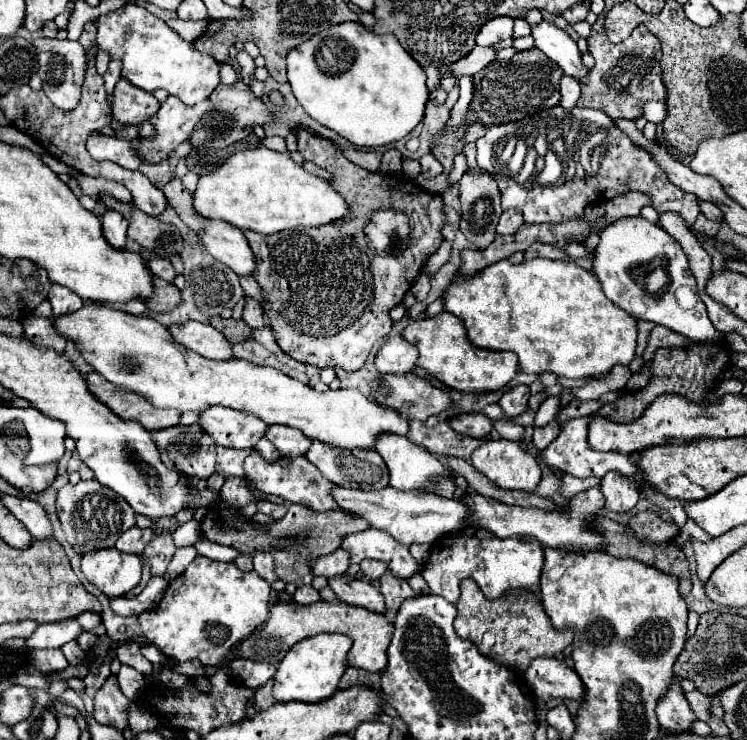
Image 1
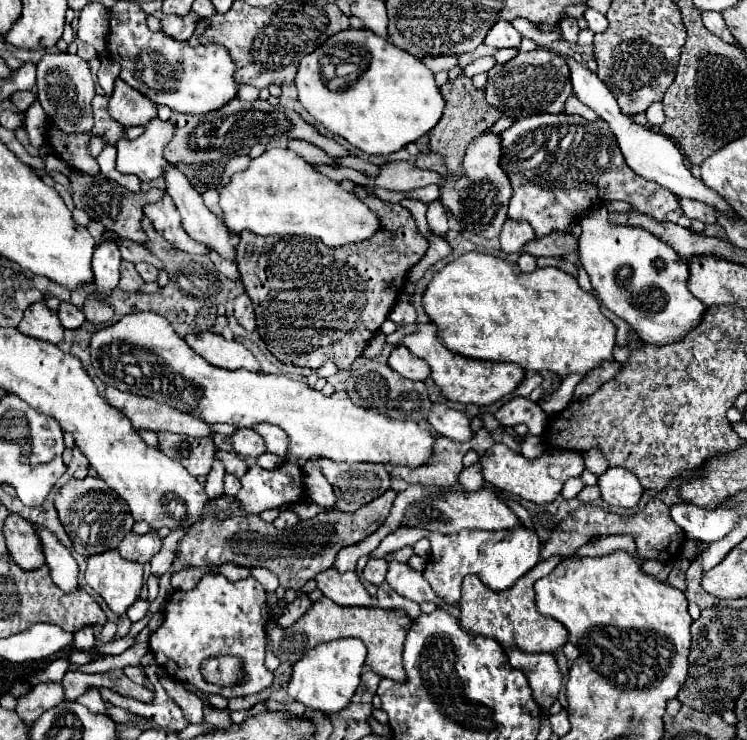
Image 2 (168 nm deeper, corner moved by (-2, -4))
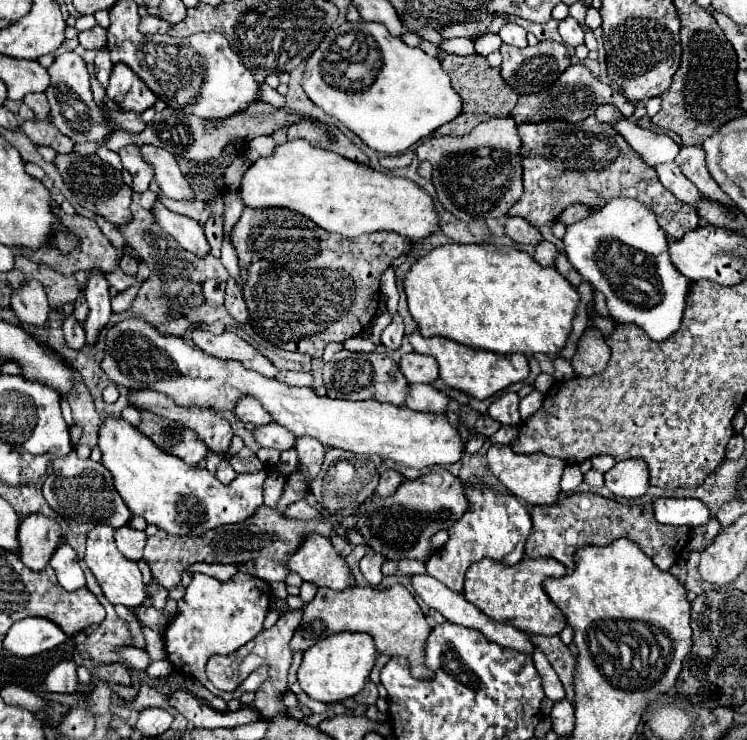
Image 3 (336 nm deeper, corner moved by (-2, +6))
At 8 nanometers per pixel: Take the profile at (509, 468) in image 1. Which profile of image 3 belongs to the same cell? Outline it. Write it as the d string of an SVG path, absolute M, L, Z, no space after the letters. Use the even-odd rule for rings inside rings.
M491 445L487 451L489 471L521 501L531 505L553 505L561 493L561 473L565 469L563 461L557 457L547 457L545 453L535 455L519 455L513 453L509 445Z

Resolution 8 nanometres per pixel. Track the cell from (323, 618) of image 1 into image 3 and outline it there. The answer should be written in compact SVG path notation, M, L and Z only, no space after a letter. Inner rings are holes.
M359 585L343 589L343 591L331 591L327 587L319 589L315 599L303 607L303 621L301 621L299 629L295 631L289 645L293 651L305 651L311 645L315 645L317 641L321 641L323 637L329 637L329 635L341 633L341 631L369 633L373 637L379 653L409 659L413 663L413 673L411 673L413 677L417 677L417 679L435 677L435 673L427 667L425 655L423 655L425 641L431 633L431 627L421 611L421 607L417 605L417 601L409 593L409 589L405 589L403 585L393 585L383 591L373 589L373 587L359 587Z

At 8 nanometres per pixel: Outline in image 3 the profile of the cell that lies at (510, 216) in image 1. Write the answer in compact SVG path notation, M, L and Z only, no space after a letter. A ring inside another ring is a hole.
M507 217L505 233L517 243L525 243L525 245L533 245L533 247L543 241L539 229L533 227L529 221L523 221L523 217Z

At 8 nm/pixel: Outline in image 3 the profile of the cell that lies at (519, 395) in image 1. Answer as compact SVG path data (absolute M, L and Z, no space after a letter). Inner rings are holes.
M505 393L497 401L491 403L487 415L501 425L517 425L521 421L519 415L519 397L517 393Z

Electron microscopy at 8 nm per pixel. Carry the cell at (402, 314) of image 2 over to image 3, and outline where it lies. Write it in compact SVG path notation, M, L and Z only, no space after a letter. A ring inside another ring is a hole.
M395 315L393 323L389 323L387 329L385 329L383 335L381 335L383 345L385 345L387 349L399 349L399 347L401 347L401 341L403 341L403 329L405 329L405 327L403 327L401 317Z

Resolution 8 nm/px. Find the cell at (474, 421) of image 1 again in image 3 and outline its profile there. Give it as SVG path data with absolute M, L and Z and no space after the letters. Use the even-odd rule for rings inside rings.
M407 385L409 393L405 397L405 407L407 409L415 409L415 411L439 411L445 413L447 411L447 397L435 389L433 385Z

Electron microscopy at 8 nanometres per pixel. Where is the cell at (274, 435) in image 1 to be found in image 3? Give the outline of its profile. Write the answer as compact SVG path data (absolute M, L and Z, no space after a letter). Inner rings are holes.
M239 397L237 405L233 407L233 415L243 421L243 423L251 423L255 427L263 427L267 423L271 423L271 415L263 409L263 405L255 399L255 397Z

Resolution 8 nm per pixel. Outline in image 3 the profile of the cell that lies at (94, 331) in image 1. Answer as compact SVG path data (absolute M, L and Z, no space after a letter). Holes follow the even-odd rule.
M125 319L107 333L103 371L115 385L127 389L153 389L175 397L183 405L197 403L213 411L231 411L243 395L253 395L271 413L271 417L287 427L295 437L315 437L325 447L337 447L351 453L379 455L407 467L423 469L429 465L457 463L465 453L465 441L445 413L411 411L407 407L379 405L375 401L343 401L317 397L309 387L289 387L277 379L267 379L255 371L243 369L233 361L219 361L199 347L189 347L181 337L157 333L153 325L139 319Z

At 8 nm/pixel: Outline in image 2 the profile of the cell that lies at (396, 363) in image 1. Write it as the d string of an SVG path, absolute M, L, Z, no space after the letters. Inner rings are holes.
M403 343L395 345L389 355L389 367L411 381L425 381L429 377L429 365L415 357Z

